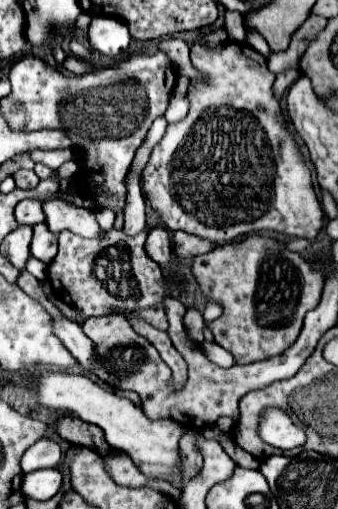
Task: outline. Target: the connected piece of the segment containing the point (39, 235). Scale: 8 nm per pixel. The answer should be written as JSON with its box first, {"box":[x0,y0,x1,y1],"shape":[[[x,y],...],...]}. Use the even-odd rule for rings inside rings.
{"box":[31,224,57,264],"shape":[[[45,224],[33,226],[33,242],[31,242],[31,254],[39,258],[41,262],[49,264],[57,254],[57,236],[49,232]]]}

